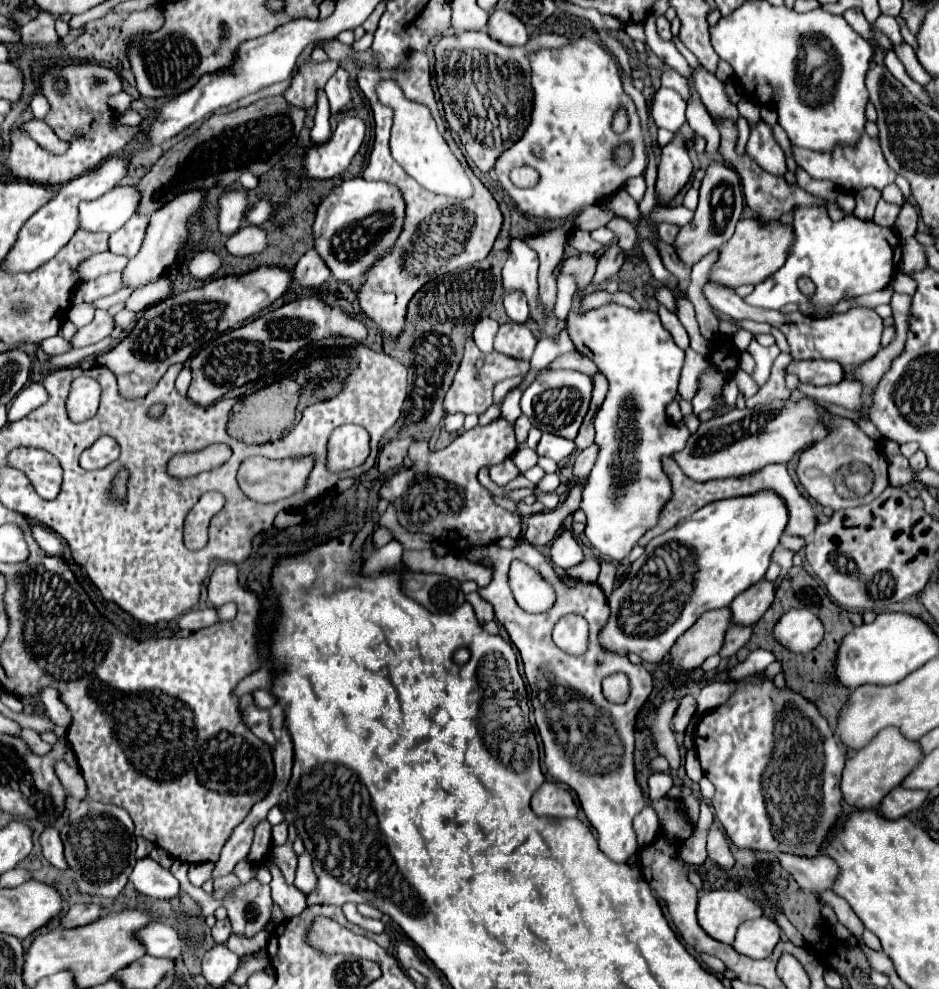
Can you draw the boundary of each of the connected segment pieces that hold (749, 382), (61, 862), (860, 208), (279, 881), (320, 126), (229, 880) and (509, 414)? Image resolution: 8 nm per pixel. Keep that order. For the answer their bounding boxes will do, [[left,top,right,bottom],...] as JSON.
[[733,367,759,399],[40,826,66,870],[856,188,880,220],[266,862,306,918],[312,88,330,144],[212,874,240,900],[502,390,522,426]]

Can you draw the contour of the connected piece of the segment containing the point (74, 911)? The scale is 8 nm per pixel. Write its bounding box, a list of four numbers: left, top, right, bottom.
[60,904,102,928]

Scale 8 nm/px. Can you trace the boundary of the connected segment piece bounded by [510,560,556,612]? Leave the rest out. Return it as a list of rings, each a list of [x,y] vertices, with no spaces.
[[[514,560],[510,566],[510,576],[514,580],[514,596],[522,596],[522,600],[532,600],[538,612],[546,612],[554,606],[554,588],[540,576],[538,570],[520,560]]]

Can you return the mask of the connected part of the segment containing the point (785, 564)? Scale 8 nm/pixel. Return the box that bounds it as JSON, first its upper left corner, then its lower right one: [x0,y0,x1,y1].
[772,548,794,570]

